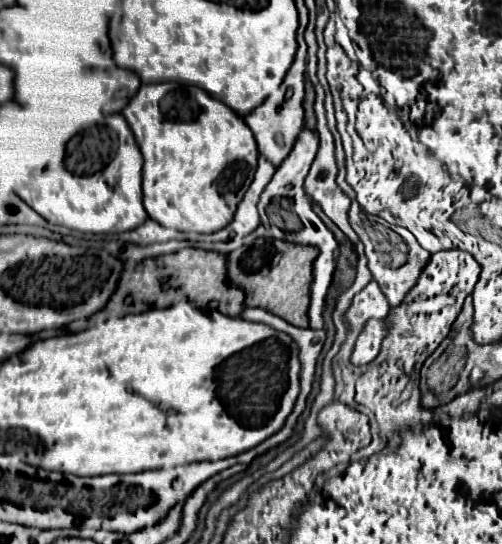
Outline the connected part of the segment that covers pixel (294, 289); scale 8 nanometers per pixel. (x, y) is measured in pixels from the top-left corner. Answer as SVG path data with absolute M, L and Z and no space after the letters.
M257 238L255 242L241 246L229 256L249 258L247 264L233 264L231 278L229 278L245 290L247 294L245 306L267 308L269 312L275 312L277 316L285 316L287 322L297 324L299 328L309 326L307 310L311 304L313 262L319 256L319 250L315 246L301 246L301 244L275 240L275 238Z

